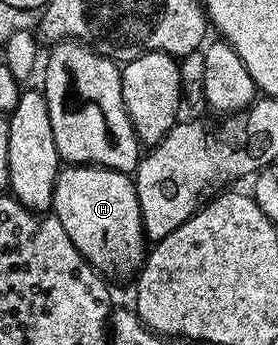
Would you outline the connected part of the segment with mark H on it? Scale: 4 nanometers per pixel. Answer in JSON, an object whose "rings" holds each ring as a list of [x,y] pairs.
{"rings":[[[64,165],[55,181],[51,204],[55,218],[61,220],[61,228],[73,240],[73,248],[96,270],[104,275],[134,275],[143,265],[145,235],[132,175],[104,166]]]}

